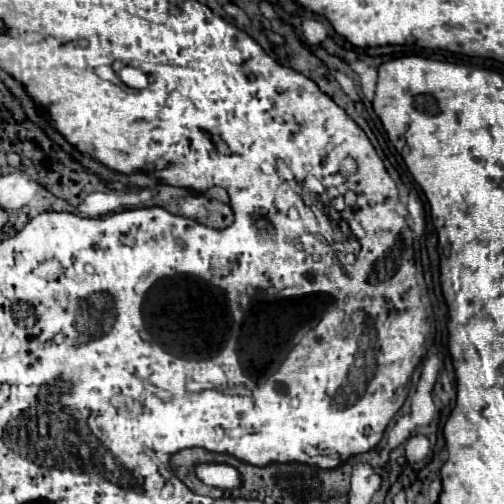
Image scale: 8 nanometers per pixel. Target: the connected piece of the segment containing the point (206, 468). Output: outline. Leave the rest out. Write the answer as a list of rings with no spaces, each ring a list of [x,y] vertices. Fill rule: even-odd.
[[[203,462],[203,464],[195,464],[195,474],[201,482],[215,486],[215,488],[223,488],[223,490],[237,490],[241,488],[241,474],[235,466],[231,464],[211,464],[211,462]]]

